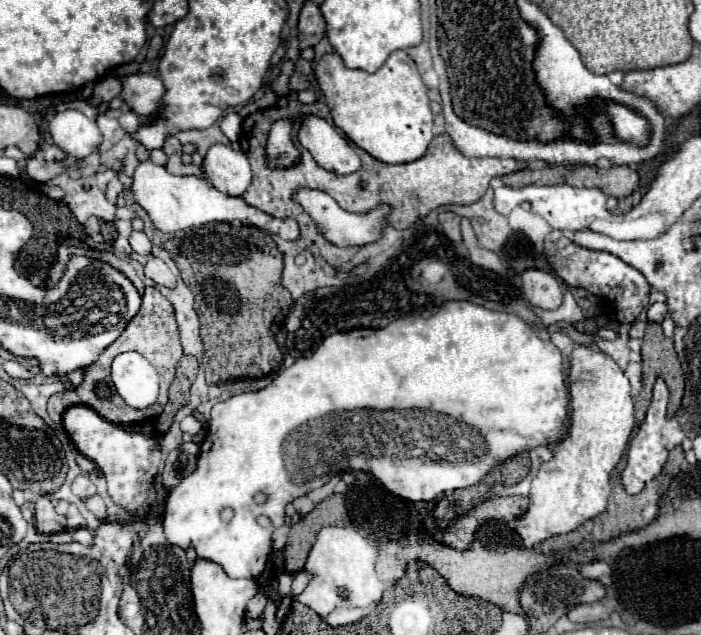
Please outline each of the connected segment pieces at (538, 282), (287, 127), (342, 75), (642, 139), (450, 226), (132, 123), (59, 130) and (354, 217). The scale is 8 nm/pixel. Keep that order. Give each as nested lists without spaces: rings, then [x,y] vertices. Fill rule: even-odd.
[[[526,270],[520,278],[522,292],[532,306],[556,310],[562,304],[562,284],[554,274],[544,270]]]
[[[292,120],[274,122],[266,142],[266,160],[270,168],[290,168],[300,164],[300,148],[292,142],[292,126]]]
[[[406,50],[390,54],[386,64],[374,74],[350,70],[336,54],[324,54],[314,68],[316,84],[326,98],[334,124],[362,150],[386,164],[414,162],[428,150],[432,132],[432,112],[428,90],[414,60]]]
[[[608,104],[608,114],[612,118],[614,124],[614,132],[620,140],[630,140],[638,146],[648,144],[648,136],[650,136],[650,126],[646,122],[646,118],[642,118],[638,112],[620,106],[620,104]]]
[[[442,212],[440,214],[440,224],[442,224],[442,230],[444,234],[452,240],[452,242],[460,242],[462,240],[462,234],[460,234],[460,218],[452,212]]]
[[[131,110],[122,113],[119,117],[119,122],[126,132],[134,132],[140,125],[139,117]]]
[[[78,110],[58,112],[48,124],[48,132],[54,144],[74,158],[86,158],[102,144],[102,132],[96,122]]]
[[[298,190],[294,194],[294,200],[298,204],[304,206],[304,210],[316,220],[320,222],[320,232],[326,236],[328,242],[336,244],[336,246],[362,246],[362,244],[372,244],[380,238],[382,228],[386,226],[384,216],[388,214],[388,206],[378,206],[378,210],[372,210],[370,214],[348,214],[346,210],[342,210],[328,194],[322,194],[318,190]]]

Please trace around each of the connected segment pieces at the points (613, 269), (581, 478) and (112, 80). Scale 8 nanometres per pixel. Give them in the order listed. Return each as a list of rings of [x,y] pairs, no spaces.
[[[554,230],[546,238],[546,248],[544,256],[550,262],[552,270],[568,284],[568,286],[580,286],[596,296],[610,298],[616,306],[616,316],[618,322],[632,324],[642,310],[648,306],[648,296],[650,296],[650,284],[646,282],[644,274],[638,272],[636,268],[628,266],[622,262],[618,256],[608,254],[608,252],[596,252],[596,250],[586,250],[576,246],[572,240],[568,240],[560,230]]]
[[[576,346],[570,358],[568,368],[570,380],[570,430],[568,434],[554,444],[552,460],[544,462],[538,474],[532,480],[530,488],[530,506],[528,510],[516,518],[516,532],[522,538],[526,548],[536,546],[538,542],[576,530],[582,522],[598,516],[606,510],[606,502],[610,496],[610,472],[622,458],[622,452],[630,440],[634,428],[634,404],[630,396],[630,384],[620,366],[608,356],[602,354],[596,346]]]
[[[106,76],[104,80],[100,80],[100,82],[96,84],[96,88],[94,88],[92,96],[88,98],[88,102],[90,102],[92,106],[96,106],[96,104],[102,102],[102,100],[110,102],[110,100],[116,98],[120,92],[122,92],[122,80],[120,80],[118,76]]]

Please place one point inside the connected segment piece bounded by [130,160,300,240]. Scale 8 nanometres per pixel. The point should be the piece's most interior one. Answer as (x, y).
(173, 203)

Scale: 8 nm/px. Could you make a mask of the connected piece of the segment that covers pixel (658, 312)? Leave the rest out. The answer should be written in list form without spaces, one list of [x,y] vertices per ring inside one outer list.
[[[664,302],[652,304],[652,306],[648,308],[648,312],[646,312],[646,316],[648,316],[650,322],[662,322],[662,320],[666,318],[666,314],[668,314],[668,308],[666,308]]]

